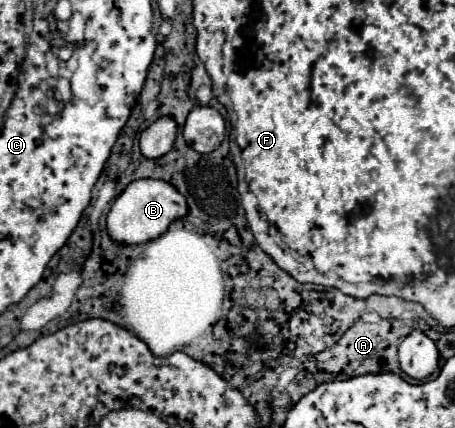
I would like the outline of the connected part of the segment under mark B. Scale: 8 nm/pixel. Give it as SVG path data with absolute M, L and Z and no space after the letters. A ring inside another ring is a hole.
M146 178L146 180L136 180L126 186L126 190L112 204L106 226L108 226L108 234L116 242L144 244L152 238L158 238L160 234L164 234L164 230L168 230L168 226L174 220L184 218L184 214L188 214L186 198L172 184L168 184L164 180Z

